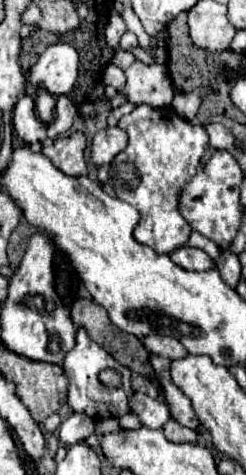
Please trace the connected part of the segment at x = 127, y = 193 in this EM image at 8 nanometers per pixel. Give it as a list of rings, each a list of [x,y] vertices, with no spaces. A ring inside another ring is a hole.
[[[138,105],[132,113],[120,117],[118,127],[128,133],[128,147],[120,151],[110,167],[110,183],[116,191],[116,197],[134,205],[140,211],[140,223],[134,229],[134,237],[138,243],[152,247],[156,253],[172,253],[174,249],[180,249],[190,235],[190,227],[186,225],[184,217],[178,213],[178,185],[186,181],[186,177],[192,177],[198,173],[202,155],[208,149],[208,133],[202,125],[192,125],[184,117],[180,117],[172,107],[150,107],[150,105]]]

